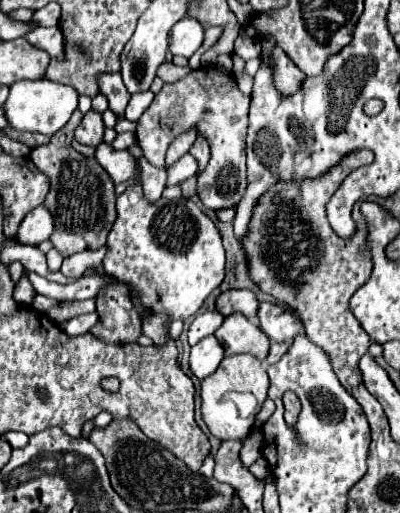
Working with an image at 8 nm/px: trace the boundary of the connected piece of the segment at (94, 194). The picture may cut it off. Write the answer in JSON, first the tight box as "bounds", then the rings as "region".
{"bounds":[29,110,117,250],"region":[[[75,110],[71,120],[57,134],[51,136],[51,142],[45,146],[33,148],[29,158],[43,174],[47,174],[51,182],[49,194],[45,196],[43,204],[53,216],[55,230],[79,234],[87,242],[89,250],[99,250],[101,246],[105,246],[107,234],[113,228],[113,222],[117,218],[117,208],[115,208],[117,194],[115,194],[115,184],[111,176],[99,166],[99,162],[95,158],[87,158],[79,154],[71,146],[73,130],[81,122],[81,118],[83,114]]]}

